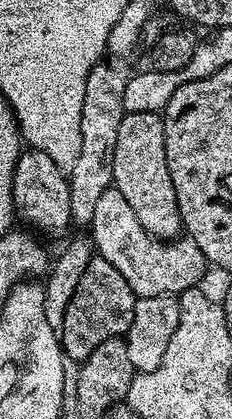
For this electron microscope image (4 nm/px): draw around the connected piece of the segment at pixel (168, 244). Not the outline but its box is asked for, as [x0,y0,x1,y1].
[90,187,206,298]

